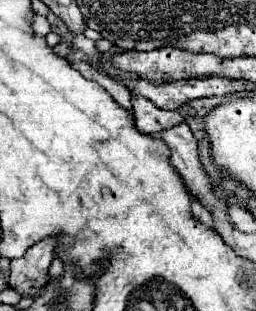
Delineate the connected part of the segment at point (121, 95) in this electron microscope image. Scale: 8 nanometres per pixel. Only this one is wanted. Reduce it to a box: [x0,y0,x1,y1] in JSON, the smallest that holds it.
[84,64,132,112]

